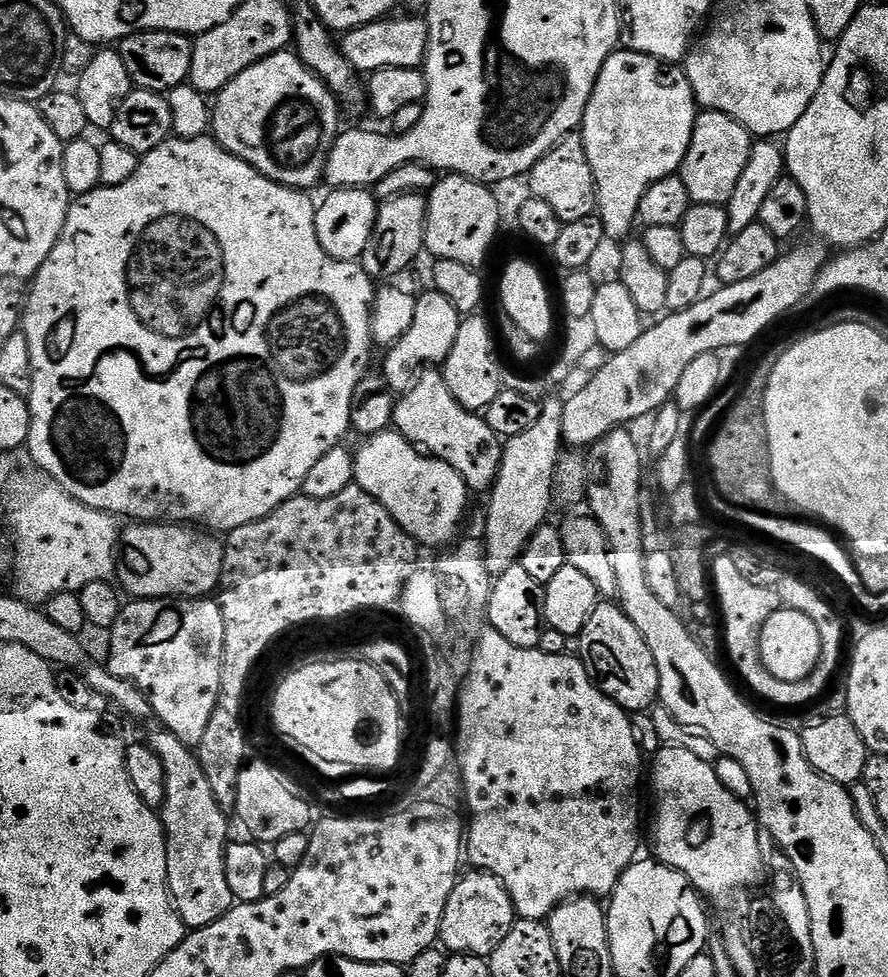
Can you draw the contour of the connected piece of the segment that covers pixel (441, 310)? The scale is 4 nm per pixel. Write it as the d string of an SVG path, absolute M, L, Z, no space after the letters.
M435 290L427 291L416 296L414 322L410 325L410 330L399 333L397 340L400 341L389 350L388 357L384 360L383 379L396 394L410 391L425 369L443 362L450 354L450 346L454 346L454 338L458 338L462 313L452 305L450 298Z

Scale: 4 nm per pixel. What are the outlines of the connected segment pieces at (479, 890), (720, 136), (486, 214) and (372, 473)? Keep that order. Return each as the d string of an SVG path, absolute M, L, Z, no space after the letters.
M468 870L457 879L454 890L450 890L450 898L446 898L446 910L442 910L439 943L449 953L458 956L490 958L494 950L498 950L498 946L506 942L506 934L510 934L517 919L516 907L510 898L508 887L494 874Z
M701 111L694 122L694 134L678 173L682 182L686 182L692 203L727 205L742 170L746 170L753 143L752 133L747 132L734 118L721 112Z
M444 174L427 193L428 213L424 227L424 247L437 260L462 262L479 269L488 256L500 228L500 204L491 187L469 176Z
M395 430L377 432L365 440L368 441L354 452L354 483L366 490L366 494L378 498L378 502L390 510L398 526L416 539L417 545L429 544L440 549L451 545L461 535L460 523L464 520L470 497L470 489L458 470L431 454L425 454Z

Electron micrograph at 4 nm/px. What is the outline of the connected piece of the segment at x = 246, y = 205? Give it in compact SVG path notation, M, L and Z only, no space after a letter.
M211 135L199 136L182 140L169 138L154 150L140 156L140 165L126 182L118 186L96 188L84 196L75 197L68 205L66 226L54 246L50 250L50 258L37 270L31 281L32 289L28 292L28 301L22 304L22 331L26 334L26 342L30 342L30 362L32 363L32 393L27 396L28 409L32 415L30 434L26 445L27 455L31 463L41 472L45 472L52 480L57 480L75 500L90 506L99 512L107 512L113 517L129 516L132 522L179 522L187 526L203 526L216 534L227 534L238 526L246 526L258 518L266 518L282 502L292 499L303 489L306 474L326 454L326 450L341 447L343 438L352 428L352 399L358 382L369 375L368 363L372 360L372 303L376 297L377 285L371 276L364 273L359 263L350 260L335 260L322 250L316 233L317 205L307 191L298 188L287 188L270 178L266 178L254 166L250 166L242 158L230 154Z

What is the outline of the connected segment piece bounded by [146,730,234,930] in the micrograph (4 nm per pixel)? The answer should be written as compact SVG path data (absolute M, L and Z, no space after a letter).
M159 731L146 736L146 742L154 754L162 758L162 766L166 766L162 823L168 838L168 892L185 929L205 928L234 907L230 882L226 882L229 817L214 798L214 790L210 790L210 782L206 782L197 753L172 732Z

